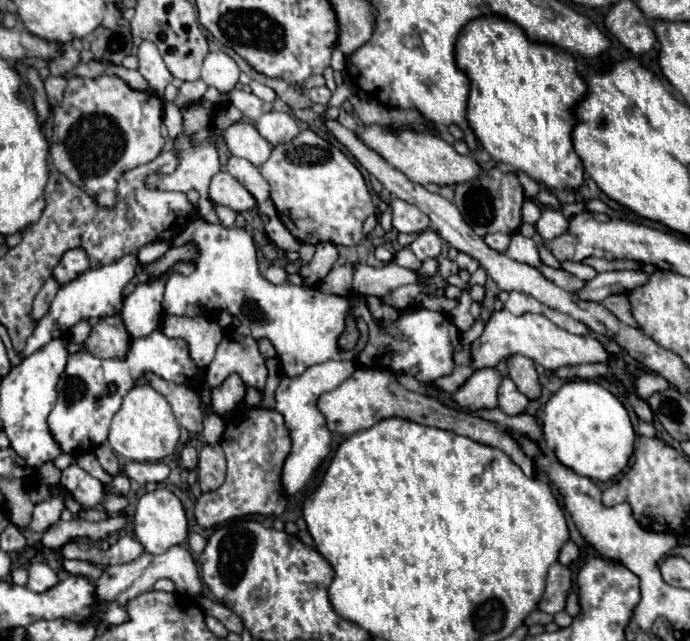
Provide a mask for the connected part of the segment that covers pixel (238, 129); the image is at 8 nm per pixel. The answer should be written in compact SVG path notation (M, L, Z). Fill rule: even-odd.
M248 122L232 124L230 128L224 130L224 138L232 156L244 158L254 166L262 166L270 158L272 146Z

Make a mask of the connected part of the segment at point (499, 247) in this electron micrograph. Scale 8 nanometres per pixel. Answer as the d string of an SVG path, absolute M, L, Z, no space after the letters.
M486 234L484 236L484 242L492 248L492 250L496 250L496 252L506 252L506 248L508 248L508 242L510 242L510 236L508 234Z

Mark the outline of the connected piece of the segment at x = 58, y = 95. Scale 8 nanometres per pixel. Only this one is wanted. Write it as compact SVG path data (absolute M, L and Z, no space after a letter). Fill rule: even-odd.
M48 76L44 80L44 86L46 86L46 94L48 94L48 104L50 106L56 106L62 102L62 94L64 94L64 88L66 88L66 80L62 76Z

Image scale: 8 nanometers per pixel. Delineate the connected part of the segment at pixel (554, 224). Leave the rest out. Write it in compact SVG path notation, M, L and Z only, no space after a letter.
M546 208L540 216L540 220L536 222L536 232L542 236L542 240L548 242L550 238L556 238L556 236L564 234L566 226L568 226L568 220L562 216L560 210Z

